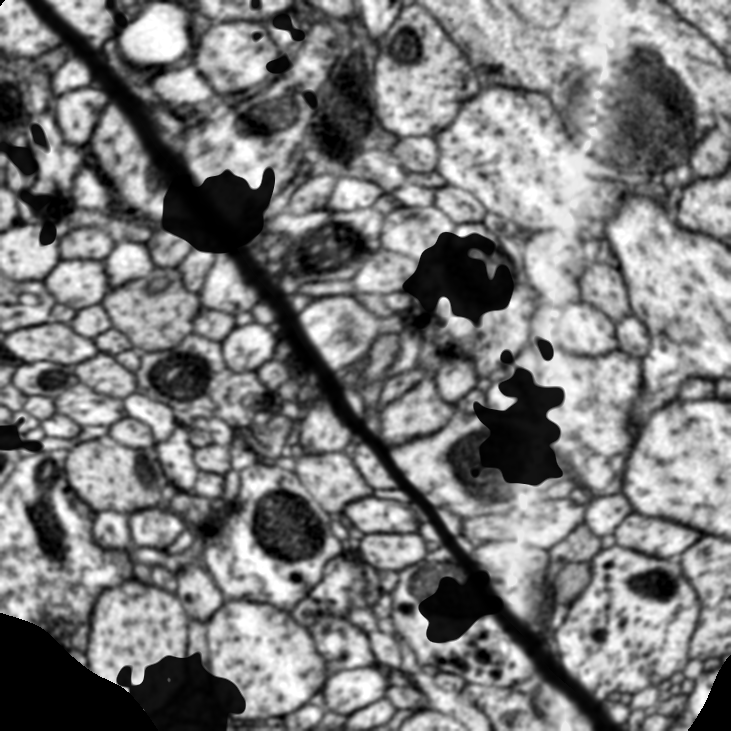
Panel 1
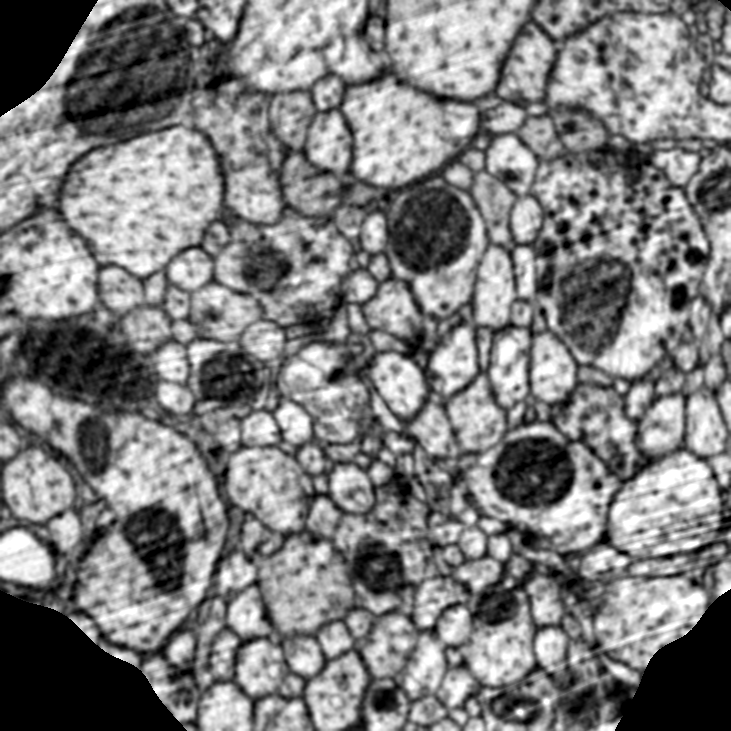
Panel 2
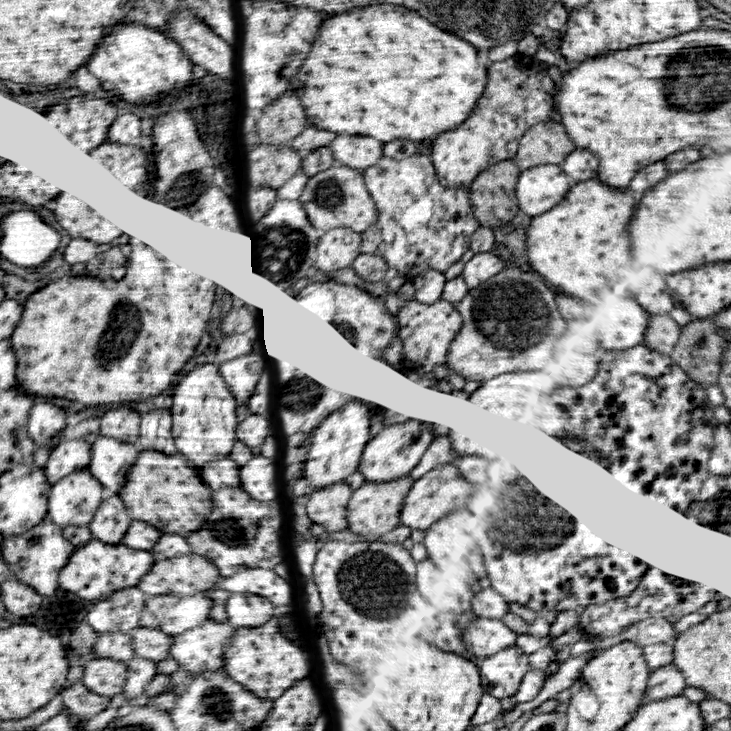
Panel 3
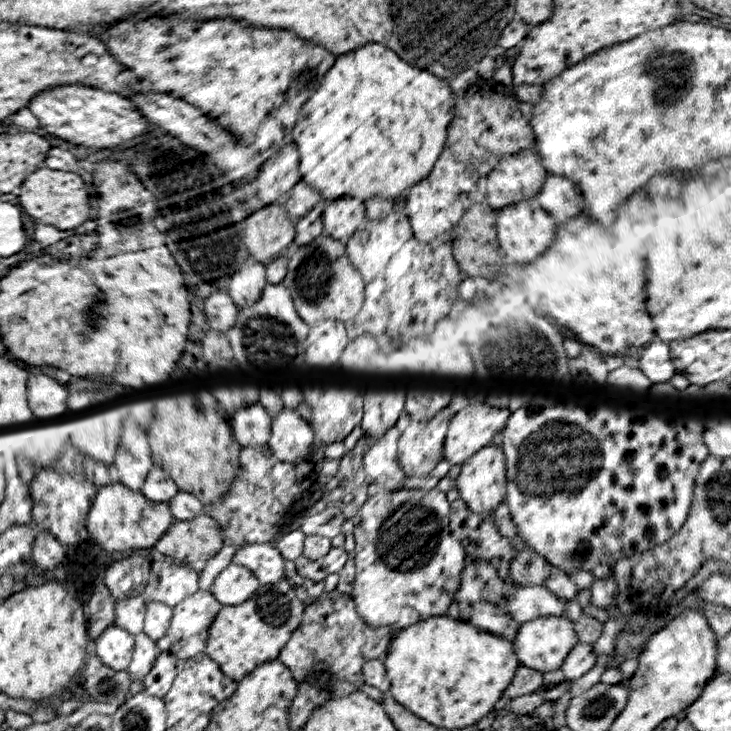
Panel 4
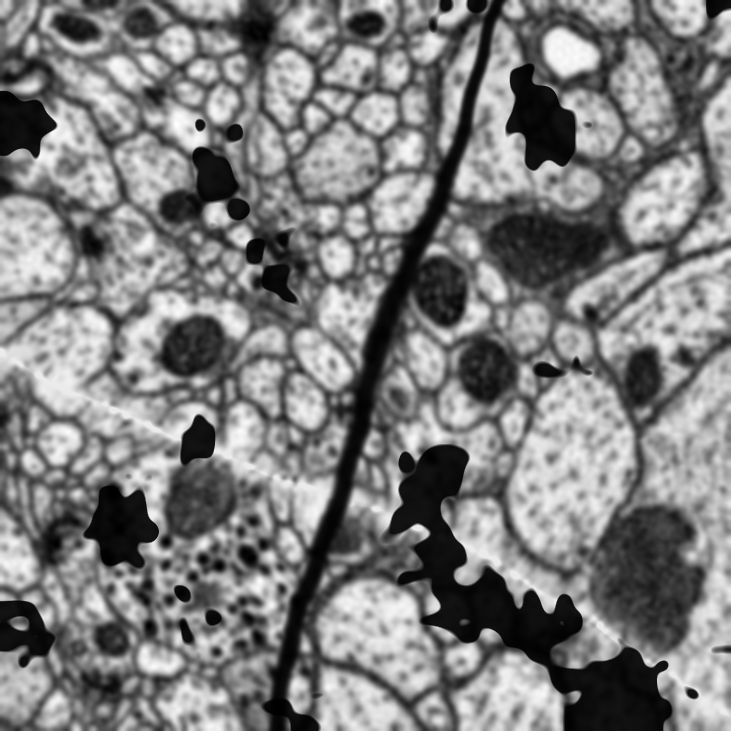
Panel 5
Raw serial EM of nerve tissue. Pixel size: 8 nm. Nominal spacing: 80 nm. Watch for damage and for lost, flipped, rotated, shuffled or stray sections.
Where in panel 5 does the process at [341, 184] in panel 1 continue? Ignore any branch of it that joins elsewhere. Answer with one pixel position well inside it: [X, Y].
[490, 282]

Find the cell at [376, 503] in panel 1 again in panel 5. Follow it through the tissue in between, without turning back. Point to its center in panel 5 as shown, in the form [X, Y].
[245, 427]

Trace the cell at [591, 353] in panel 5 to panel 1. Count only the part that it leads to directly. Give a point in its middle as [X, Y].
[416, 154]

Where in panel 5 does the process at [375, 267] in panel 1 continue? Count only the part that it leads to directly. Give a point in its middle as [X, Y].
[426, 359]

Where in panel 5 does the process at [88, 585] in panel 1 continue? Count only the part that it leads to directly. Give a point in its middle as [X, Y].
[114, 109]

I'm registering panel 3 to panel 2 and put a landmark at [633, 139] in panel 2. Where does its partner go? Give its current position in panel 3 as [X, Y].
[717, 400]

